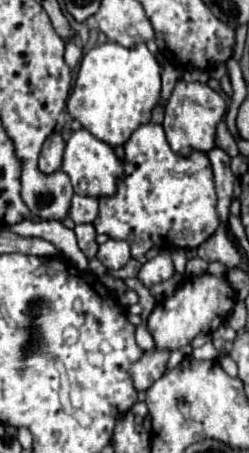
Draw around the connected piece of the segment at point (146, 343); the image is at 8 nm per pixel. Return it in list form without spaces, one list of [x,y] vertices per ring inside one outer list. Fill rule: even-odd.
[[[140,323],[140,325],[136,327],[136,341],[138,341],[140,349],[144,349],[144,351],[154,349],[154,339],[152,339],[152,335],[150,335],[150,331],[146,329],[144,323]]]

